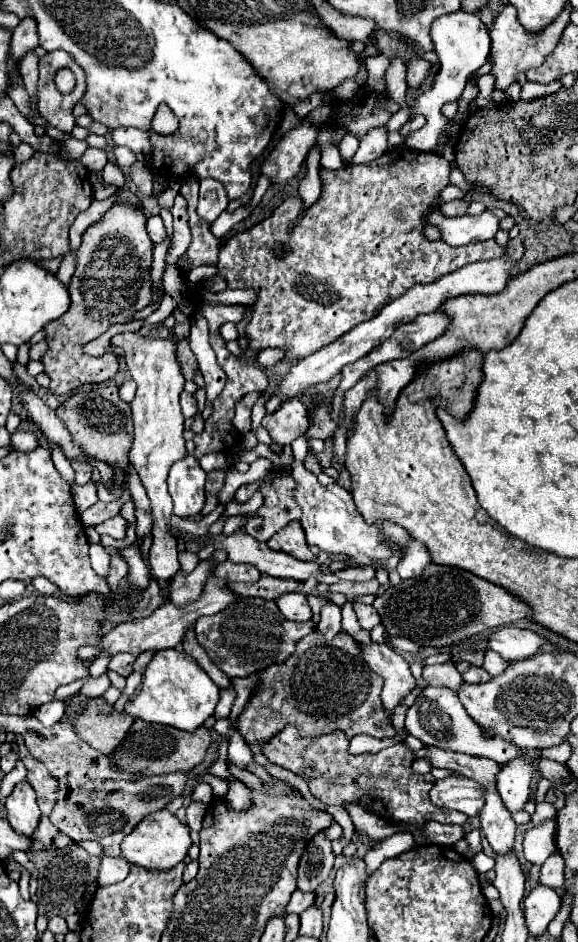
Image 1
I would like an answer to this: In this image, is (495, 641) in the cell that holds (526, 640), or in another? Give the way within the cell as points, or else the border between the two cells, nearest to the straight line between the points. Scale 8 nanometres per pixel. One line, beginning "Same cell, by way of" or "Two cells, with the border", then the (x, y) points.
Same cell, by way of (510, 646)

